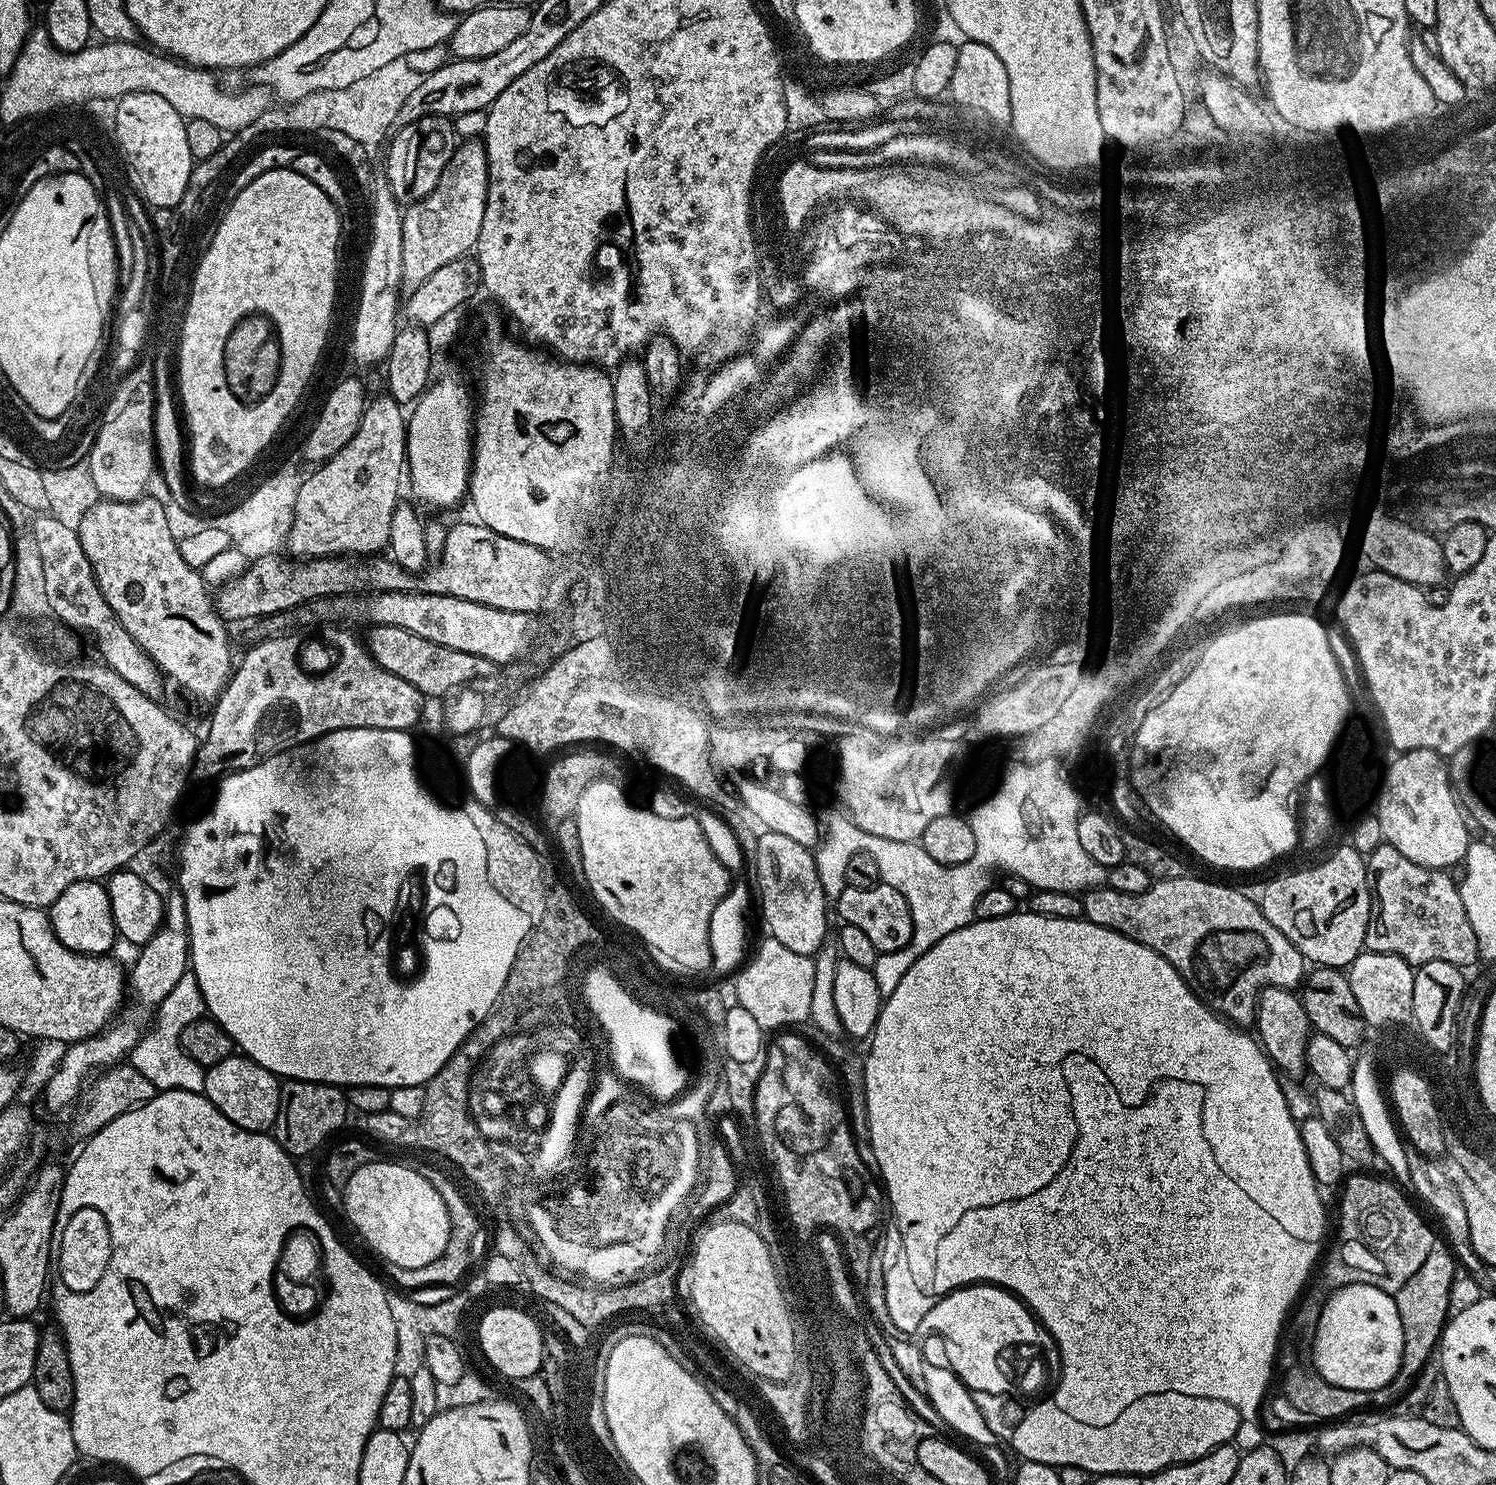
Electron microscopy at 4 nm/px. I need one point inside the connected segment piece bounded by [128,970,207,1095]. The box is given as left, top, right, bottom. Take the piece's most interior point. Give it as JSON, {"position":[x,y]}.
{"position":[158,1055]}

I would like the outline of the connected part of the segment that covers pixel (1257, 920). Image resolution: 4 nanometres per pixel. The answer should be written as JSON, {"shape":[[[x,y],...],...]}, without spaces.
{"shape":[[[1189,874],[1184,877],[1166,878],[1153,882],[1142,894],[1122,894],[1122,890],[1110,887],[1089,888],[1082,896],[1084,902],[1083,919],[1091,924],[1114,930],[1126,938],[1136,940],[1147,948],[1152,948],[1187,982],[1188,987],[1225,1020],[1237,1025],[1248,1026],[1256,1019],[1256,1002],[1264,988],[1301,987],[1306,976],[1306,961],[1296,949],[1294,942],[1270,926],[1266,914],[1262,914],[1259,903],[1236,888],[1224,884],[1211,884],[1200,876]]]}

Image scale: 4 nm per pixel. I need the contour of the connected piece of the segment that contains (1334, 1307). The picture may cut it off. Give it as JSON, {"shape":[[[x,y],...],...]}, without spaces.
{"shape":[[[1348,1284],[1344,1288],[1337,1288],[1325,1299],[1323,1308],[1318,1313],[1316,1335],[1311,1344],[1311,1363],[1326,1382],[1342,1386],[1345,1390],[1369,1394],[1388,1386],[1399,1372],[1403,1350],[1403,1322],[1399,1317],[1395,1295],[1370,1284]]]}

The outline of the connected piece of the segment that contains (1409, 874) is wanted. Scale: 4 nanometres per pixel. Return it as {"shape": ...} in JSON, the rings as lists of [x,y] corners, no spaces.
{"shape":[[[1380,843],[1367,857],[1366,863],[1374,885],[1375,900],[1372,923],[1368,925],[1368,933],[1364,939],[1367,951],[1394,954],[1413,966],[1435,960],[1465,966],[1464,964],[1472,964],[1478,960],[1480,951],[1474,938],[1474,926],[1470,926],[1470,918],[1466,918],[1466,906],[1462,906],[1459,883],[1455,879],[1452,881],[1447,871],[1418,866],[1418,862],[1410,862],[1406,854],[1398,854],[1394,846],[1386,843]]]}

